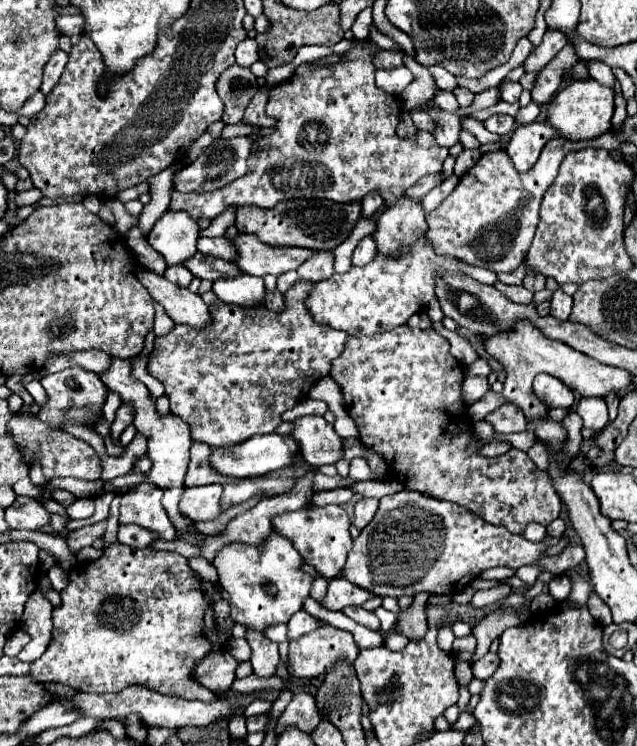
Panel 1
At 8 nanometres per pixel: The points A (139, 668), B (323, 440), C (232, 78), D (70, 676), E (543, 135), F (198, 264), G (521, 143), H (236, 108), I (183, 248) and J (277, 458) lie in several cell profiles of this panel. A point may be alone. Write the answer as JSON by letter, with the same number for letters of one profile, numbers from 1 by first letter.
{"A":1,"B":2,"C":3,"D":1,"E":4,"F":5,"G":4,"H":3,"I":6,"J":7}

